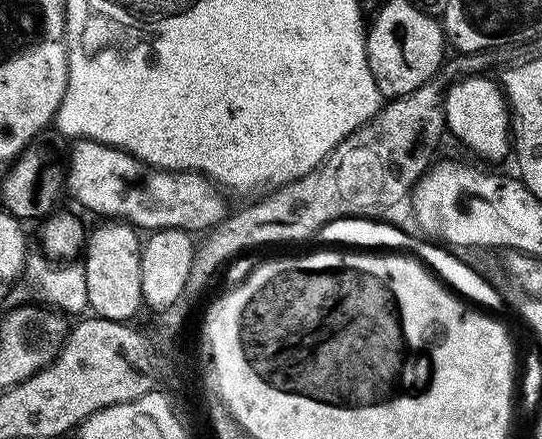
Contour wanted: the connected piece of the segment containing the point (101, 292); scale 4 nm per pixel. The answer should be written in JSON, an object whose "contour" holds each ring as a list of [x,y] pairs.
{"contour":[[[113,218],[103,219],[95,228],[89,229],[84,245],[84,265],[86,268],[89,311],[95,317],[103,320],[116,320],[119,322],[133,321],[138,311],[143,311],[142,299],[142,245],[138,240],[139,233],[133,224],[125,223]]]}

